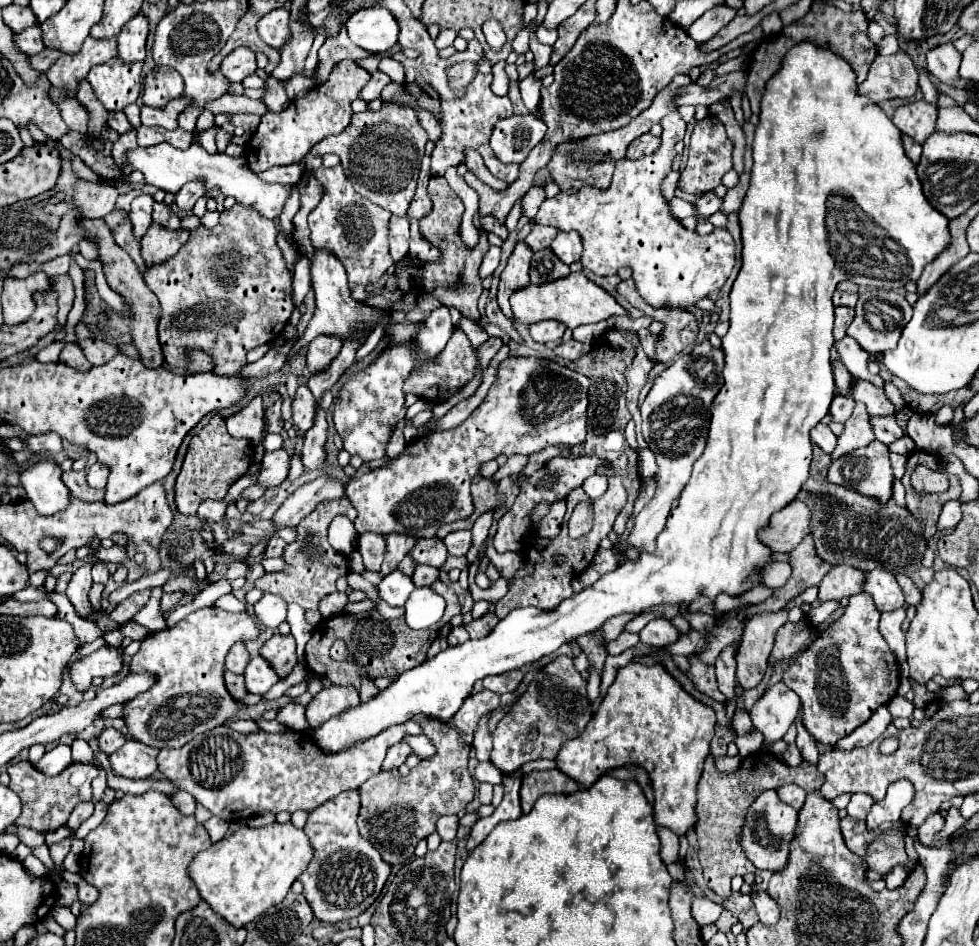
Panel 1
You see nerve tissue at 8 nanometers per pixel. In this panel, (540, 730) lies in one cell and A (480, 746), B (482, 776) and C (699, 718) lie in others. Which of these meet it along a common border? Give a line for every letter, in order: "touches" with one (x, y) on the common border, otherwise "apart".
A: touches (492, 745)
B: touches (497, 767)
C: touches (573, 738)

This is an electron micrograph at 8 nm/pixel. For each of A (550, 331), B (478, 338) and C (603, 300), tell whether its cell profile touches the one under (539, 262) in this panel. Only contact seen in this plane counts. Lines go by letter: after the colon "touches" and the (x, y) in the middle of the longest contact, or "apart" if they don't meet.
A: apart
B: apart
C: touches (550, 280)

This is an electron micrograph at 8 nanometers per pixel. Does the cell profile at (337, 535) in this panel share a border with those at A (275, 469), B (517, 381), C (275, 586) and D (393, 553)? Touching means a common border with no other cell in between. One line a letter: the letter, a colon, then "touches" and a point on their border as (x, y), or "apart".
A: apart
B: touches (355, 528)
C: touches (327, 534)
D: apart

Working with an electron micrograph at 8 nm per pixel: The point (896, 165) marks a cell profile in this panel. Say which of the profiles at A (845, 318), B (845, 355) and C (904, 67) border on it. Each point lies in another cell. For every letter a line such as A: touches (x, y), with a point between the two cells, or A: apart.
A: touches (833, 324)
B: touches (833, 349)
C: touches (865, 95)

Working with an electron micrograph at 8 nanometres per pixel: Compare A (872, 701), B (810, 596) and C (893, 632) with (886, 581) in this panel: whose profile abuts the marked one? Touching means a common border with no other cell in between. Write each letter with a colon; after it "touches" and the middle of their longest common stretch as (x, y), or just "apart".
A: touches (873, 600)
B: apart
C: touches (893, 609)

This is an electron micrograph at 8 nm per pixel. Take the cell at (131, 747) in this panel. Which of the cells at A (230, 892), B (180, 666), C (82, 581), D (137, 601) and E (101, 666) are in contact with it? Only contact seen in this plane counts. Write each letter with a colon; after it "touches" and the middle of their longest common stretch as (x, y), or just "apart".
A: apart
B: touches (146, 744)
C: apart
D: apart
E: apart

